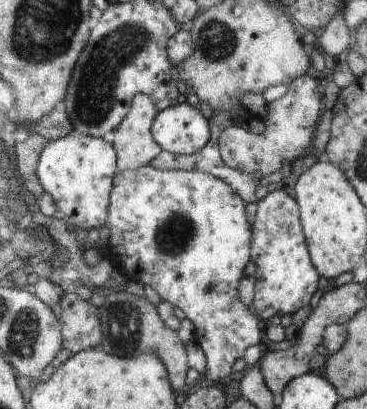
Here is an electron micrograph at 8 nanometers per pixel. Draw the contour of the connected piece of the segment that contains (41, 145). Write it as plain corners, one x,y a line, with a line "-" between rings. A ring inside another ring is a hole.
31,133
27,140
17,144
20,169
29,189
38,198
44,197
46,193
43,182
40,181
39,163
49,143
50,140
45,135

